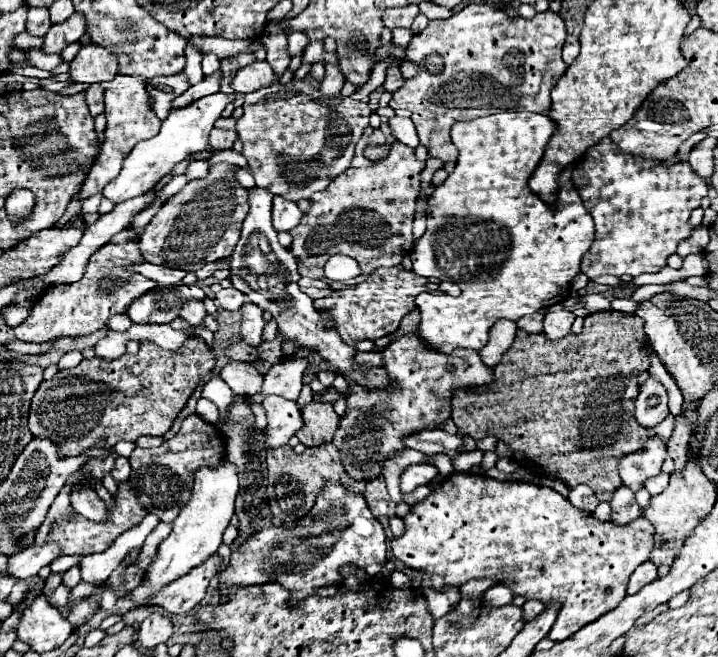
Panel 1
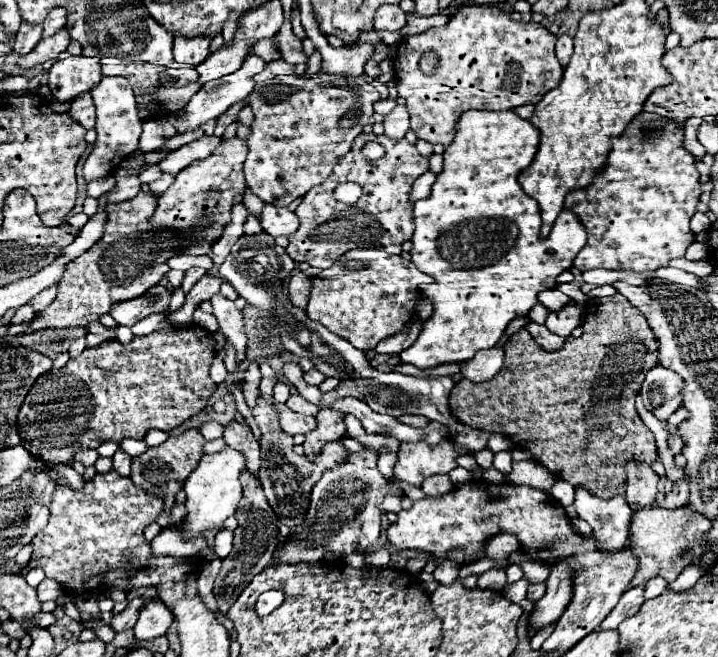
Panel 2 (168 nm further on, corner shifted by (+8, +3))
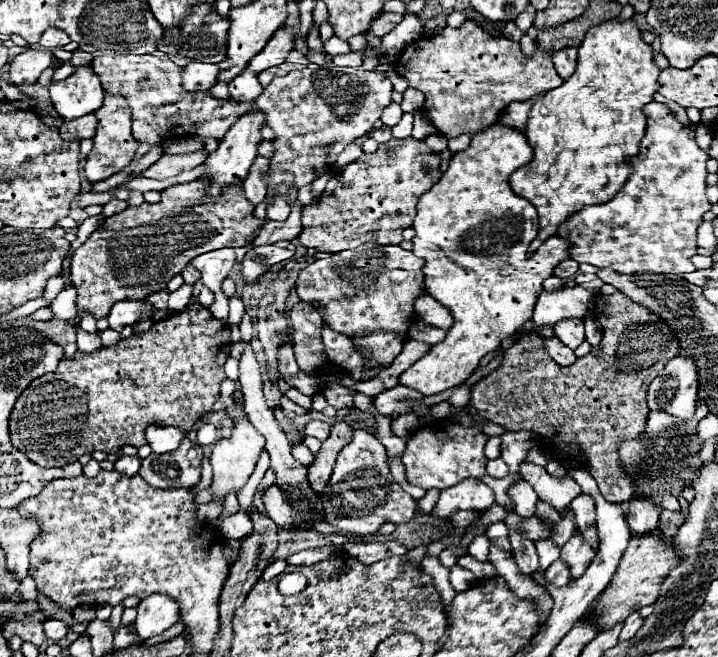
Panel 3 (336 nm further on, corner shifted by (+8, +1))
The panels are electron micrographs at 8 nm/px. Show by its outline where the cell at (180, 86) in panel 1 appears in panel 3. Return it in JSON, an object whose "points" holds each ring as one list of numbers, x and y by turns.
{"points":[[194,61,192,65,184,67,184,87,188,91,208,91,216,85,218,73,220,73,218,65]]}

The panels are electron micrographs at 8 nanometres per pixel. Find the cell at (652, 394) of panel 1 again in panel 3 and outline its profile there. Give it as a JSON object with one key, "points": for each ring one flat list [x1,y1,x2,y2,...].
{"points":[[680,353,670,359,660,375,650,383,648,407,688,419,692,417,698,401,698,383,698,369,694,361,690,355]]}

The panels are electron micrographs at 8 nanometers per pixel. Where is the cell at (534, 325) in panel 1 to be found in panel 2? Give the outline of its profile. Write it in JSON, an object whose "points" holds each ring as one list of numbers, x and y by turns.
{"points":[[528,321,528,323,526,323,526,331,528,331,528,333,536,339,536,343,540,343,544,349,556,349,556,347,560,347,560,345,564,343,562,337,552,335,544,325,538,325,538,323,534,323,534,321]]}

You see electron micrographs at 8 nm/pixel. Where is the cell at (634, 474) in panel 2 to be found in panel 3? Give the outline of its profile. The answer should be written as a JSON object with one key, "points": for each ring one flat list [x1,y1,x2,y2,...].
{"points":[[630,499,628,501,628,527,630,527,630,535,634,537,640,537,644,533,652,533,658,529,658,515,660,515,660,509,650,503,650,501,644,501,644,499]]}

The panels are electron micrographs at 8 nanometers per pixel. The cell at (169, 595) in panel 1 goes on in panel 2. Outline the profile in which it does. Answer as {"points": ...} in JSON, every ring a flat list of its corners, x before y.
{"points":[[132,599,132,601,128,601,128,605,126,605,124,611,120,611,118,615,112,617,110,625,116,631,124,631,124,629,134,627,136,619,138,619,138,599]]}

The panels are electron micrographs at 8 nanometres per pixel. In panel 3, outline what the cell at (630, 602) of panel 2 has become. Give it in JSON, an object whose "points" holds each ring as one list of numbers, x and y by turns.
{"points":[[638,611,630,613,628,619,624,621,622,631,620,631,620,641,628,641,628,639,632,639,632,637,638,633,640,627,642,627,642,617,640,617,640,613,638,613]]}

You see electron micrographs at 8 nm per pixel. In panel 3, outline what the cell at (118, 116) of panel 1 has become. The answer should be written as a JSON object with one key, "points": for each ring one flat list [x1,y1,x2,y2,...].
{"points":[[106,95,104,105,96,111,96,117,98,117,98,127,96,127,96,135,92,139,94,147,88,153,86,165,84,165,84,171,86,171,86,177,90,183,98,183,98,181,104,181,104,179,120,173,132,161,132,155,136,153,136,149,140,145,132,137,132,131,130,131,132,111,128,109,128,103,124,97]]}

